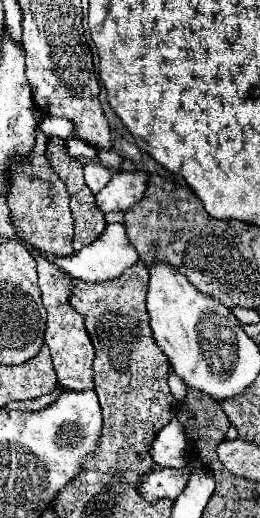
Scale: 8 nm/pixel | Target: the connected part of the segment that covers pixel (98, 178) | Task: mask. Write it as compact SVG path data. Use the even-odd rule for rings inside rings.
M90 162L90 164L84 166L84 180L86 180L86 184L90 186L90 190L94 194L100 192L106 186L106 182L110 180L110 176L112 176L112 172L106 166L102 166L102 164Z

